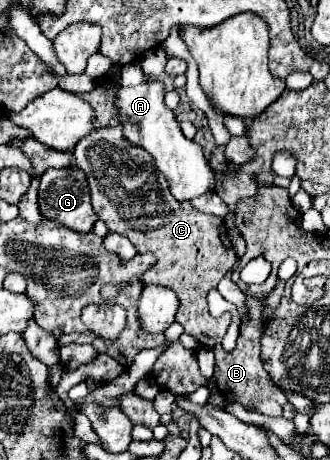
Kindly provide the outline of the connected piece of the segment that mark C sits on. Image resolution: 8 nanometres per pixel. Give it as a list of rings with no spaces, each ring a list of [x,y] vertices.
[[[122,125],[94,129],[94,133],[78,141],[74,157],[76,165],[86,173],[98,219],[102,219],[110,231],[128,237],[138,253],[154,253],[154,269],[142,277],[142,283],[166,285],[176,293],[180,299],[176,321],[200,345],[212,349],[222,343],[230,315],[214,319],[208,313],[206,293],[218,285],[236,261],[236,251],[232,249],[224,221],[194,209],[190,201],[176,201],[150,153],[138,145],[130,145],[122,133]]]

